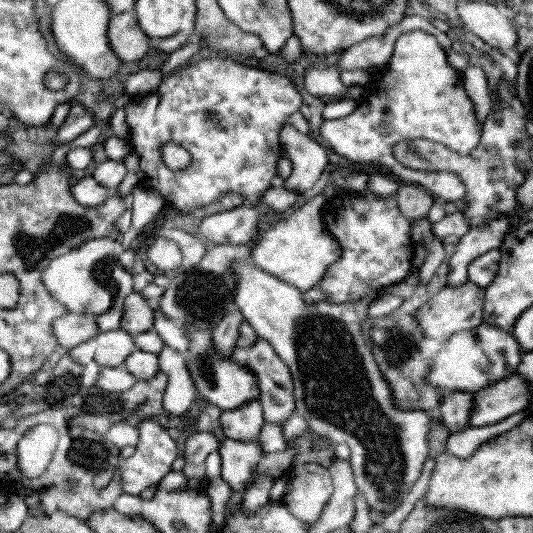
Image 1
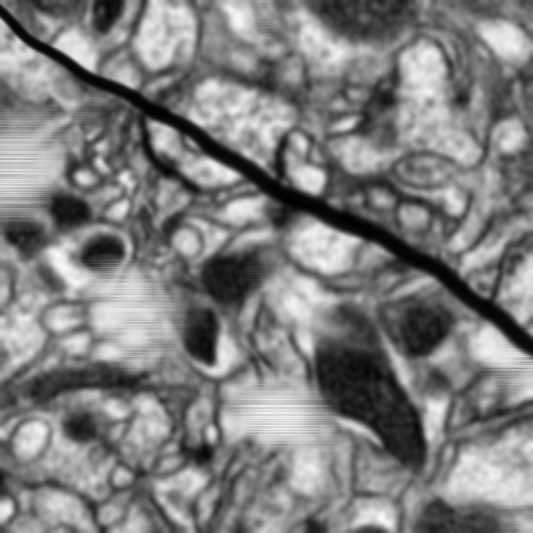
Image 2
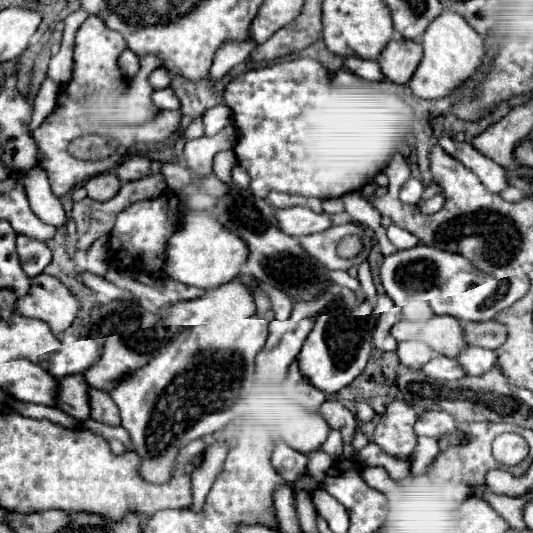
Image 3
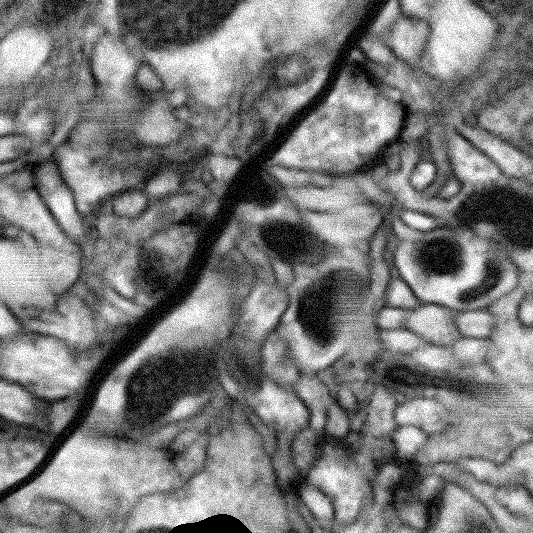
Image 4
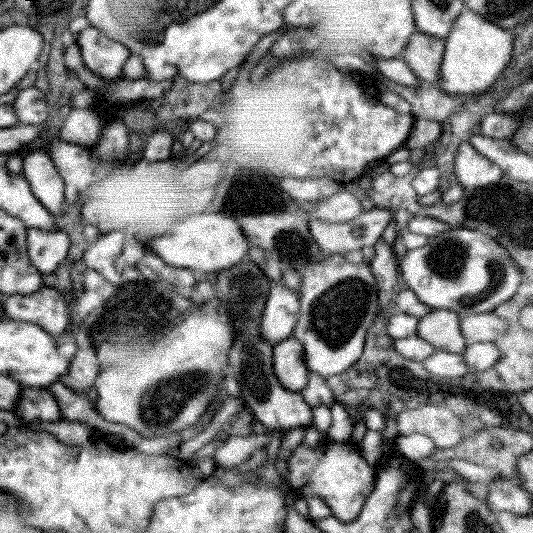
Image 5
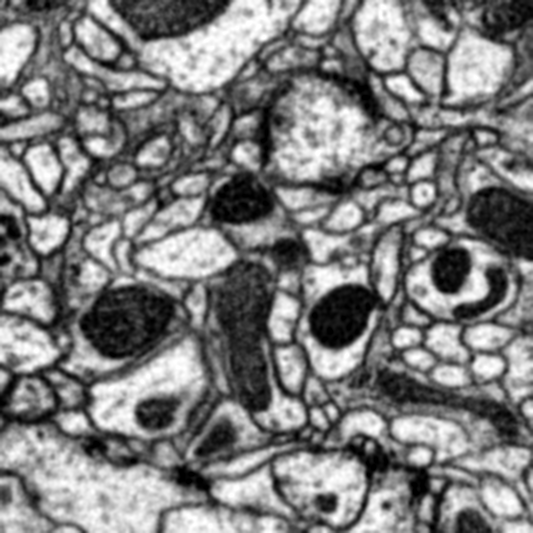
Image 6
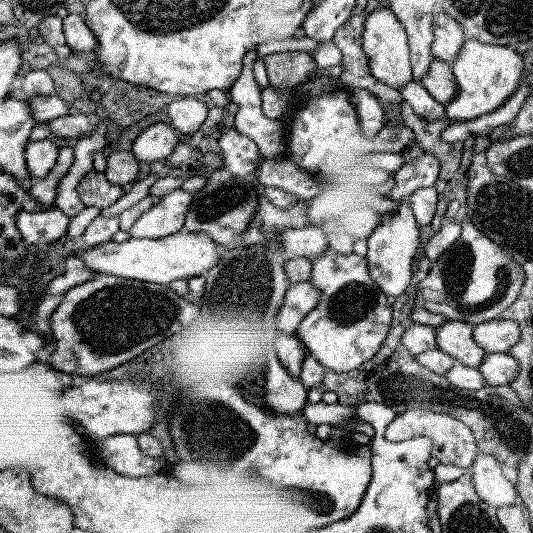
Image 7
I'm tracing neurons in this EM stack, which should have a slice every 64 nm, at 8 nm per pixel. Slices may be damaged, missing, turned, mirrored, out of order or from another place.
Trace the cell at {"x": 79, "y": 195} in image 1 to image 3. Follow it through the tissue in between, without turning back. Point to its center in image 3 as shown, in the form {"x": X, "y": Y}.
{"x": 434, "y": 205}

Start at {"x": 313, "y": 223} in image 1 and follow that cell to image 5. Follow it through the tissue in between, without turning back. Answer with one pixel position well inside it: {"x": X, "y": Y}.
{"x": 205, "y": 243}

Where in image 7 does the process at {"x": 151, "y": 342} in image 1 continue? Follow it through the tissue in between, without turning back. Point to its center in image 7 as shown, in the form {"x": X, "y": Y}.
{"x": 418, "y": 338}

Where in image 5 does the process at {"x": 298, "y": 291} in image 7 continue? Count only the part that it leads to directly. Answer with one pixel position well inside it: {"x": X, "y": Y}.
{"x": 282, "y": 313}

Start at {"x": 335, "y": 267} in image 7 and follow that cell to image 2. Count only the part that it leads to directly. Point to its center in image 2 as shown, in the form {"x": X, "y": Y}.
{"x": 207, "y": 340}

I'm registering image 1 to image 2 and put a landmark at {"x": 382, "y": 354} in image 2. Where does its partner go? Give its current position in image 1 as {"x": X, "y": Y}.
{"x": 361, "y": 366}

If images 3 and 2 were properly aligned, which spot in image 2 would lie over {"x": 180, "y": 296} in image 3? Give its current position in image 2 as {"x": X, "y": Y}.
{"x": 357, "y": 288}

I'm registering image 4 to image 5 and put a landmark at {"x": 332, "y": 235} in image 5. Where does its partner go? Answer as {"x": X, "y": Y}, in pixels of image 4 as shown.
{"x": 323, "y": 226}

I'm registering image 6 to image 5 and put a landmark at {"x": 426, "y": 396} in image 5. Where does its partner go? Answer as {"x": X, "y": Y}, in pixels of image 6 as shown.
{"x": 424, "y": 406}

